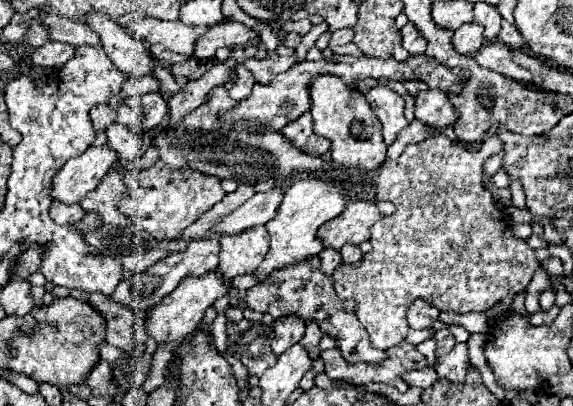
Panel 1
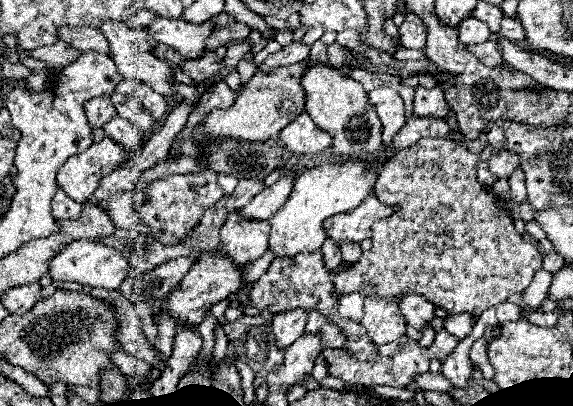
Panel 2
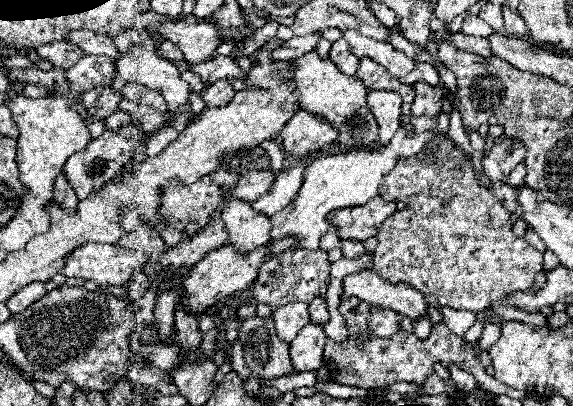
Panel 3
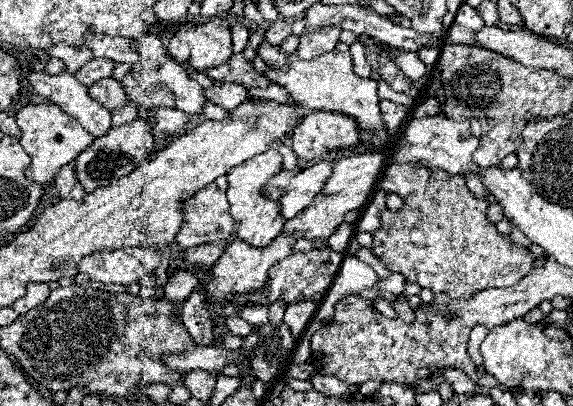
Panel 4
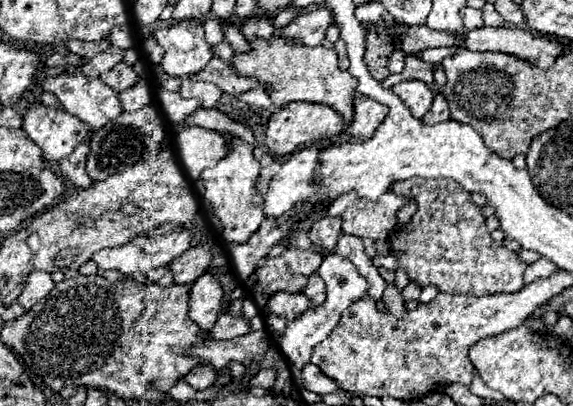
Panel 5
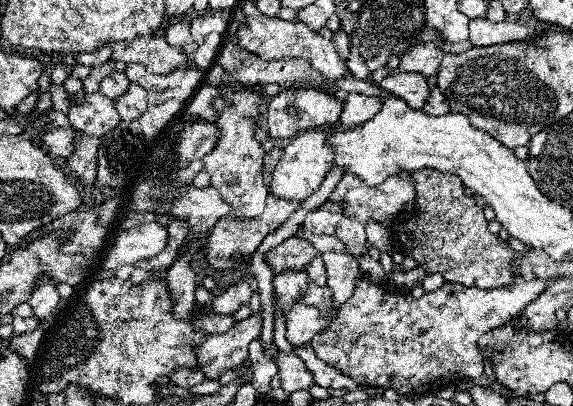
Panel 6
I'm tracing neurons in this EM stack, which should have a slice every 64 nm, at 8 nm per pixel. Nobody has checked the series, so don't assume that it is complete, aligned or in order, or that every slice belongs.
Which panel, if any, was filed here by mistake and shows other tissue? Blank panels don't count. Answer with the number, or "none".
none

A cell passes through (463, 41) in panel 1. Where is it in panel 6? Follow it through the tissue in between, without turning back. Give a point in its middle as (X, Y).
(473, 7)

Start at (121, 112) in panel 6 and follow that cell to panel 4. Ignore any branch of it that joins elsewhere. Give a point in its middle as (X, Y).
(128, 114)

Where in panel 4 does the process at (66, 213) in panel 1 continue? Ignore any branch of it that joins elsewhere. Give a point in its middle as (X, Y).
(66, 181)

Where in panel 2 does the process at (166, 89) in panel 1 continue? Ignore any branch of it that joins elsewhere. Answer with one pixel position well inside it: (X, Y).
(189, 93)

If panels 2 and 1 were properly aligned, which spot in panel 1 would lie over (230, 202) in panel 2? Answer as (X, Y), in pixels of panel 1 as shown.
(230, 202)

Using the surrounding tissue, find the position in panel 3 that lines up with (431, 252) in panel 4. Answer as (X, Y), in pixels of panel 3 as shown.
(441, 256)

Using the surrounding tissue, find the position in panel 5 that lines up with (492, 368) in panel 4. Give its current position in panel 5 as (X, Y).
(489, 378)

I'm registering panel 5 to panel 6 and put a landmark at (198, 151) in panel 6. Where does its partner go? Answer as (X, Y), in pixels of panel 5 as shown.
(195, 164)

